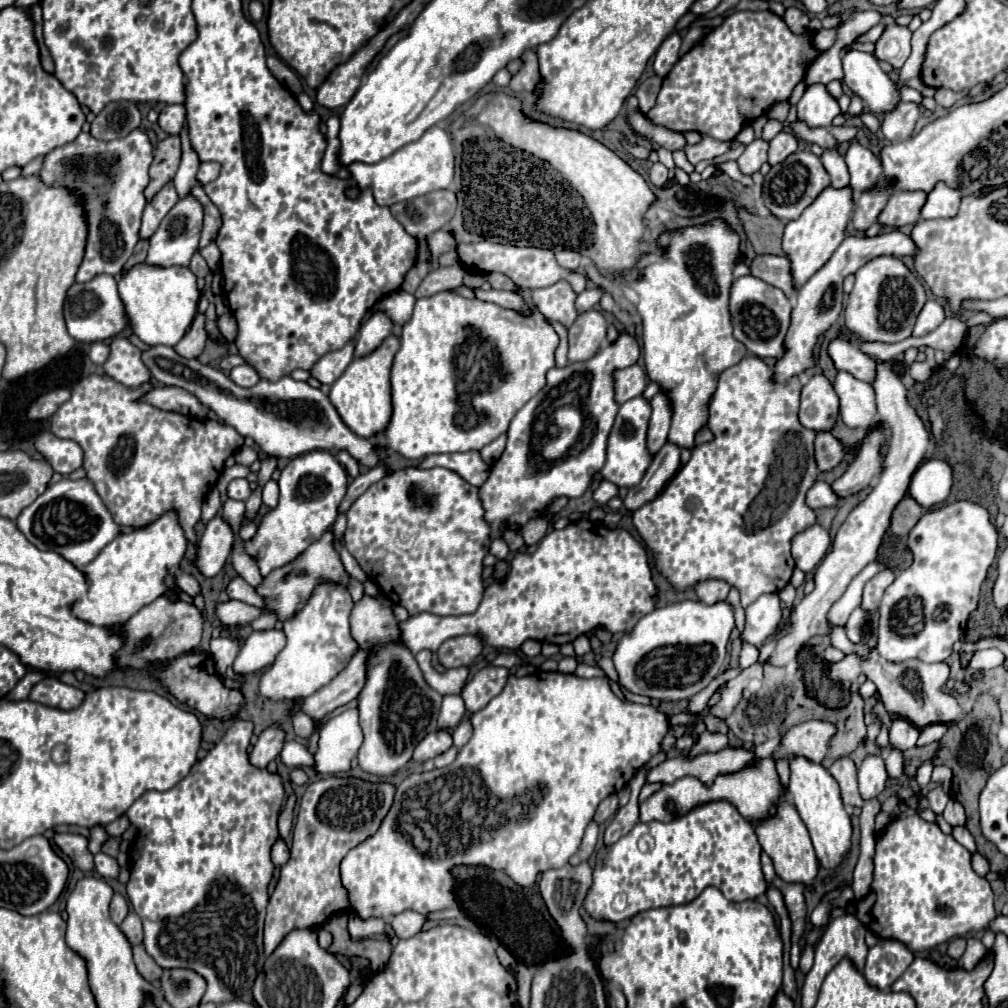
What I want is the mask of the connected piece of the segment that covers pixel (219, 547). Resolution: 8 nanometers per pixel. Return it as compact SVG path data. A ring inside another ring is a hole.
M222 514L214 516L206 524L206 530L198 542L200 550L198 550L198 558L194 560L198 570L208 578L216 576L222 570L228 554L232 552L232 546L234 546L232 526L224 520Z

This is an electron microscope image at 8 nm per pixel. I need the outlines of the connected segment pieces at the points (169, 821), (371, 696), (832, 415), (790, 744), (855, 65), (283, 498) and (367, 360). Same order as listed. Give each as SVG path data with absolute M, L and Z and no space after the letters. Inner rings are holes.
M234 720L226 736L206 754L204 760L196 762L188 776L178 782L172 790L168 792L144 792L126 812L130 824L138 828L138 838L132 850L132 870L130 870L130 880L126 884L128 898L132 902L134 912L142 918L144 924L144 946L146 952L156 960L160 968L190 968L204 976L208 982L206 994L202 998L202 1004L214 1002L230 1002L236 998L242 998L246 992L250 992L262 964L264 964L264 950L262 950L262 928L264 928L264 916L266 916L266 904L268 904L268 886L274 876L274 864L270 860L270 852L274 842L278 840L278 814L284 804L284 784L280 774L268 772L266 768L256 768L248 760L248 744L252 736L252 722L246 720Z
M364 594L358 602L354 602L350 626L358 648L368 652L366 684L358 694L360 728L364 732L358 766L364 772L388 776L412 758L414 748L426 734L438 730L442 696L428 686L414 654L402 642L402 630L394 616L392 600Z
M812 376L802 388L800 422L814 432L830 432L838 418L838 396L826 376Z
M810 720L798 724L784 734L778 756L792 758L798 754L798 756L806 756L812 762L822 762L834 734L836 734L836 726L830 722Z
M852 48L842 56L842 68L842 82L858 94L872 112L888 112L898 104L898 84L888 78L874 54Z
M314 450L292 458L282 470L278 486L278 506L262 516L258 530L250 540L242 540L244 552L256 560L262 576L294 562L310 544L318 542L330 530L346 496L348 474L332 452Z
M392 334L388 336L374 352L354 358L350 366L344 370L344 374L332 384L330 388L330 402L338 410L344 424L360 438L370 438L378 432L382 432L392 416L392 404L390 404L390 368L394 354L400 348L400 340Z

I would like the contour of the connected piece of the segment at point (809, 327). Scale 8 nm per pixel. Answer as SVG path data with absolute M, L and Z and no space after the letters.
M892 230L874 238L864 238L864 236L846 236L844 242L838 246L838 250L832 254L832 258L800 288L800 292L796 294L796 302L794 302L794 310L792 310L792 324L790 330L786 334L786 348L788 352L774 364L774 372L776 372L776 380L786 380L790 376L796 376L800 372L804 372L808 366L812 366L812 350L818 342L818 336L828 330L836 318L840 316L842 310L842 282L848 274L854 274L858 268L862 268L868 260L882 256L882 254L890 254L890 256L914 256L914 244L910 240L910 236Z

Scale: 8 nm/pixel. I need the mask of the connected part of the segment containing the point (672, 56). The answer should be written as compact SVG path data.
M670 34L662 46L658 48L656 52L656 58L654 58L654 70L660 78L666 78L666 74L672 70L672 66L676 64L678 60L678 50L680 50L680 44L682 44L682 36L680 34Z

